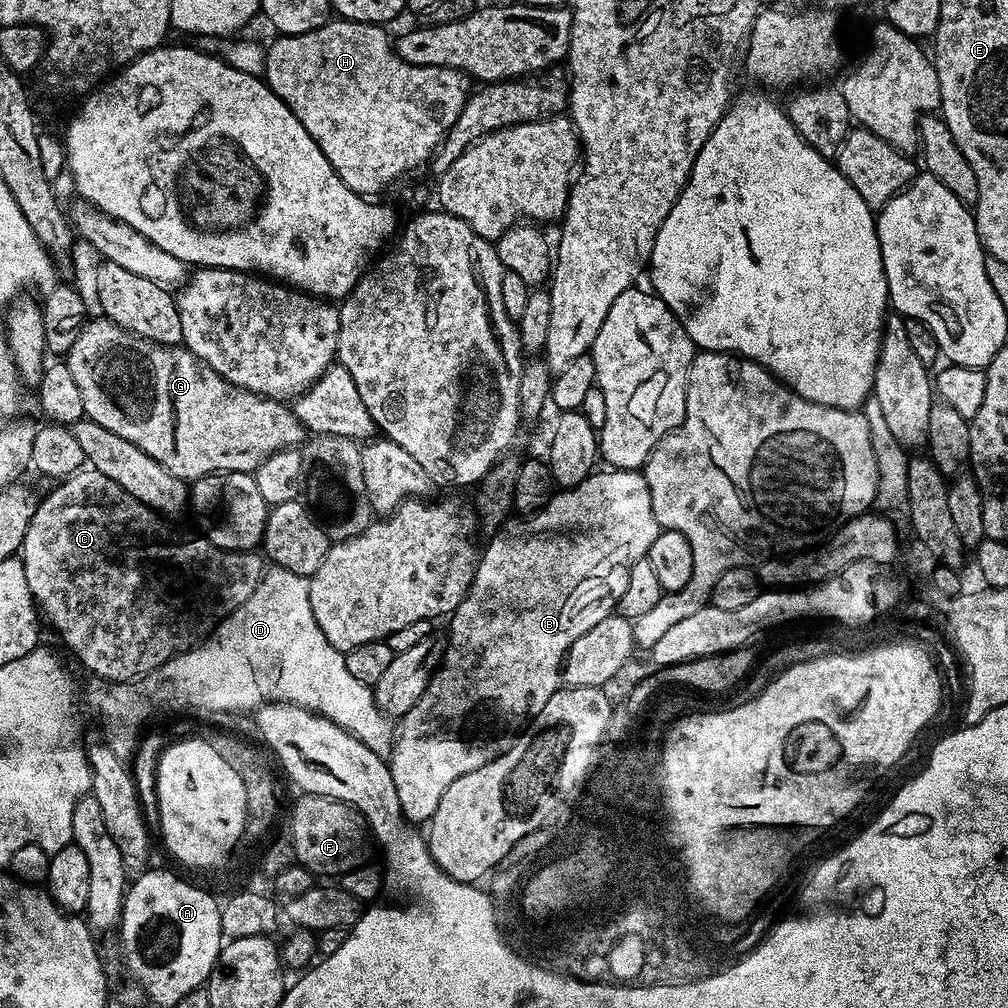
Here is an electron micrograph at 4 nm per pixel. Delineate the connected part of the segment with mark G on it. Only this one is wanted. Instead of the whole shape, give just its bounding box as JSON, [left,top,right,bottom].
[66,319,310,482]

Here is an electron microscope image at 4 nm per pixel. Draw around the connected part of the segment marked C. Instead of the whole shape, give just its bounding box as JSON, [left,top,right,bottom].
[22,466,266,682]

